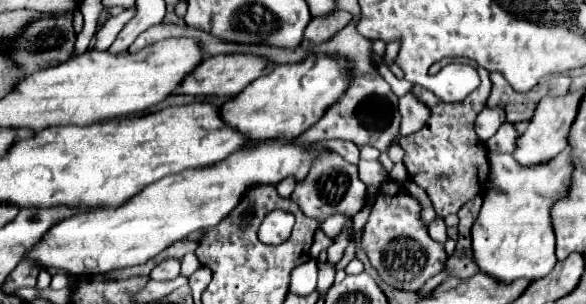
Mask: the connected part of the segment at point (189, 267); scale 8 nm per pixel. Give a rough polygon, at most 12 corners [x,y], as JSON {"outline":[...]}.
{"outline":[[193,252],[181,260],[181,276],[189,278],[201,264]]}

